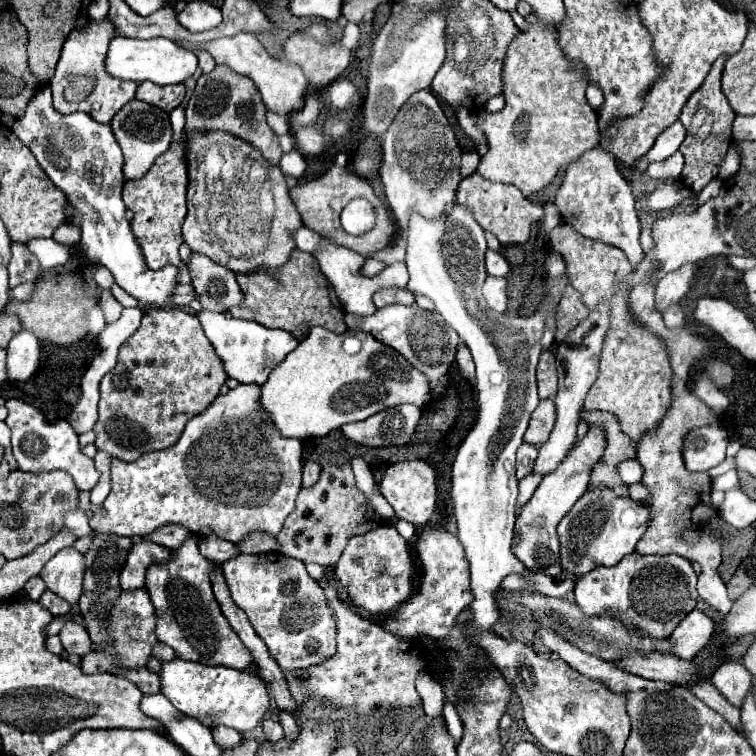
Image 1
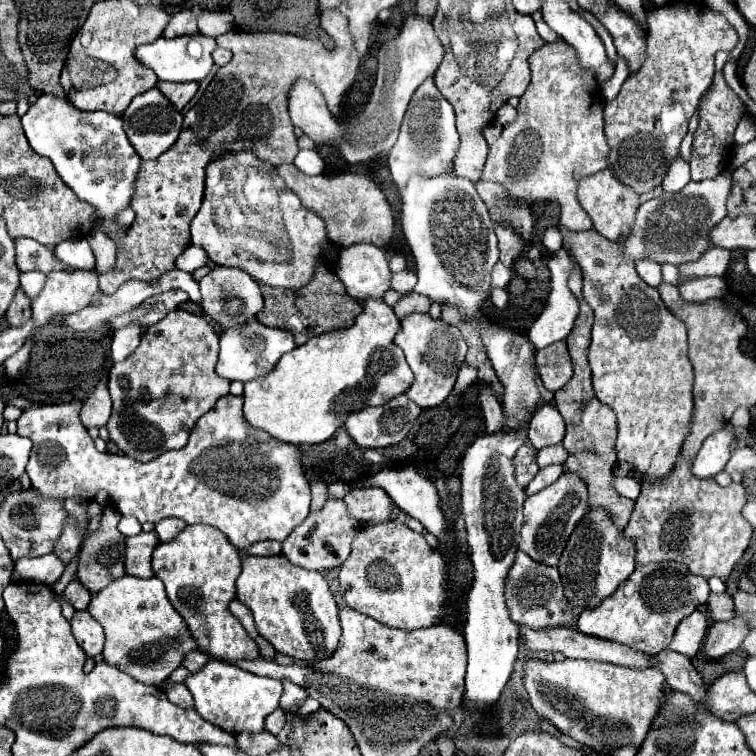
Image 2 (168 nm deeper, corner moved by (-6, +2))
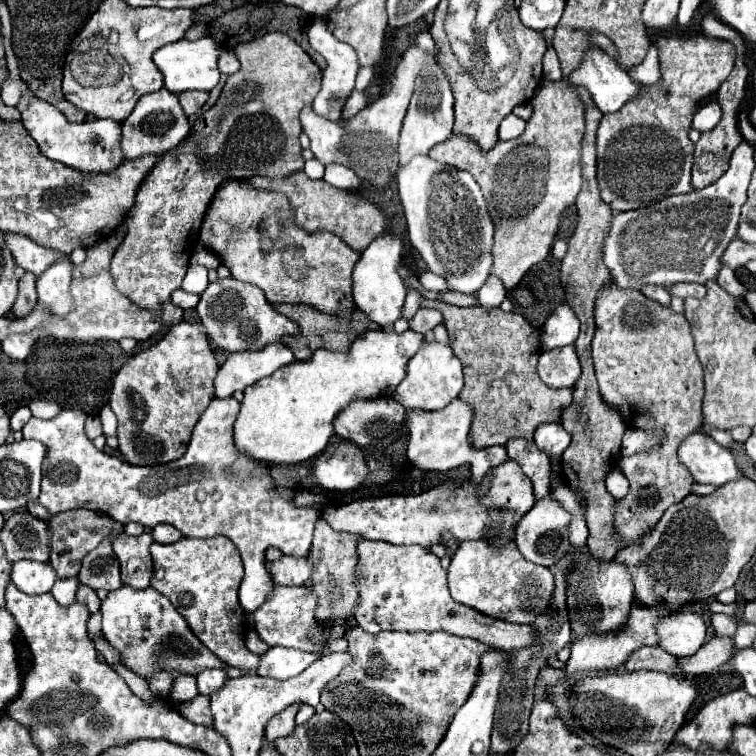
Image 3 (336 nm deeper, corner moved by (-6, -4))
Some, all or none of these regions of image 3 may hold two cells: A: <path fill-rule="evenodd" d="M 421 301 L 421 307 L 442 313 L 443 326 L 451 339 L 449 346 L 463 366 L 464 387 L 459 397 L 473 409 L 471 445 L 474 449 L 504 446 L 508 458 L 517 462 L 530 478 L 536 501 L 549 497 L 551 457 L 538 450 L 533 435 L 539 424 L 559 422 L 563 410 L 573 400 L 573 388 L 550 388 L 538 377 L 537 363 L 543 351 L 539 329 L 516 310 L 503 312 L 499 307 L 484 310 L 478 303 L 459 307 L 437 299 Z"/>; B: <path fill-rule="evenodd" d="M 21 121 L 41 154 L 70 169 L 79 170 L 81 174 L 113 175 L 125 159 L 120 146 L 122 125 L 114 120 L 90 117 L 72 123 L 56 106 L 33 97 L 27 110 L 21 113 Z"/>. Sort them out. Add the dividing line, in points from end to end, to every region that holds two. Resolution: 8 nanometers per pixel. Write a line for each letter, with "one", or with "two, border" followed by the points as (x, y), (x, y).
A: two, border (532, 439), (511, 437), (504, 446)
B: one

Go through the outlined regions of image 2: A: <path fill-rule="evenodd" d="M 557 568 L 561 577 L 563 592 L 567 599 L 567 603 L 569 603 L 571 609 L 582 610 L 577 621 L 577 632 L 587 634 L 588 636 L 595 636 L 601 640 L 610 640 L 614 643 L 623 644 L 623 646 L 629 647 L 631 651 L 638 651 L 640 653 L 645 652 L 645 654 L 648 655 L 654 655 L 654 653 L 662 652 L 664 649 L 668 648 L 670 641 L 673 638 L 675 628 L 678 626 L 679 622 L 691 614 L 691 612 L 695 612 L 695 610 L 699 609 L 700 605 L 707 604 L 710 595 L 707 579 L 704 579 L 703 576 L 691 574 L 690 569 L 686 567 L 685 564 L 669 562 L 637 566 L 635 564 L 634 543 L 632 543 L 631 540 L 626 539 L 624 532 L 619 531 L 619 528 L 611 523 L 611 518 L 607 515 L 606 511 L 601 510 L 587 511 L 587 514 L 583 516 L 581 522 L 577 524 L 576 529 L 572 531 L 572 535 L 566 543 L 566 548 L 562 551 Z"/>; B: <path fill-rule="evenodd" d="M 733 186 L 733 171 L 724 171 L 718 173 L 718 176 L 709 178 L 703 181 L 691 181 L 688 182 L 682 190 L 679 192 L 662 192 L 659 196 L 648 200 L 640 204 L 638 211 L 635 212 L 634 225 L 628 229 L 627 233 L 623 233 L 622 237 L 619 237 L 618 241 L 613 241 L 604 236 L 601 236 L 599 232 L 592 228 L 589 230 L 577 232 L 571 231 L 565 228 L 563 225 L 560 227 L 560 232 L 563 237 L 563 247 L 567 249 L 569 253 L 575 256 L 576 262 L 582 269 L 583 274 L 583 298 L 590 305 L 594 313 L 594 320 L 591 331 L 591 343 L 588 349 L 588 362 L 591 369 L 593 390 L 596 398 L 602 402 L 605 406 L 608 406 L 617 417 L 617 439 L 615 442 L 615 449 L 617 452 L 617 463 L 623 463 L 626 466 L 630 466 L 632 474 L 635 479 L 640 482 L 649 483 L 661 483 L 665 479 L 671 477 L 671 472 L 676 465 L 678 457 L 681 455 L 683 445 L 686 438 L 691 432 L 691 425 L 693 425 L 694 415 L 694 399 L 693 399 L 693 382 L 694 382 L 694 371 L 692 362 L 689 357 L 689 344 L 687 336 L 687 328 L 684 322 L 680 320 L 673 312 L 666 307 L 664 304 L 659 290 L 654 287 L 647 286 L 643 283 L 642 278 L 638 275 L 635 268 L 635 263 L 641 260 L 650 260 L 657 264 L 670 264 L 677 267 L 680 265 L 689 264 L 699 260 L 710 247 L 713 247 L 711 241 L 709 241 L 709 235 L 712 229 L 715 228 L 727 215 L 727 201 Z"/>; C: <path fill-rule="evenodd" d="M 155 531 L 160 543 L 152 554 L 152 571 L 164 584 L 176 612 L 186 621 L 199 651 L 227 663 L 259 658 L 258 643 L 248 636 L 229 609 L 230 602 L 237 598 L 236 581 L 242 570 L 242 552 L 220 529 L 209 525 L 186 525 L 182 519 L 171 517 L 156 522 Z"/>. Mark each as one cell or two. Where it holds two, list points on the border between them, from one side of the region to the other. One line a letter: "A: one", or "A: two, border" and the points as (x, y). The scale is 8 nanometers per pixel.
A: two, border (636, 565), (630, 575), (611, 595), (595, 607), (582, 611)
B: two, border (617, 241), (622, 257), (628, 262), (634, 263)
C: two, border (186, 525), (173, 538), (160, 542)

